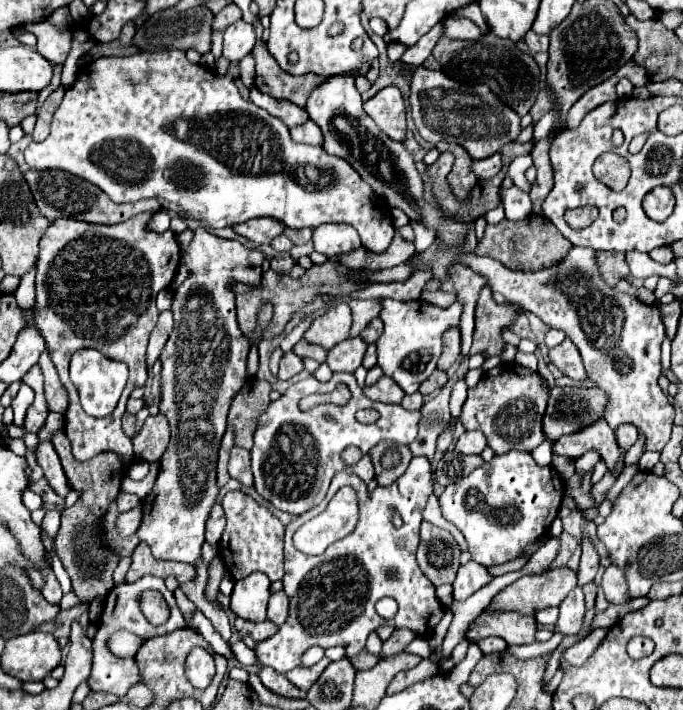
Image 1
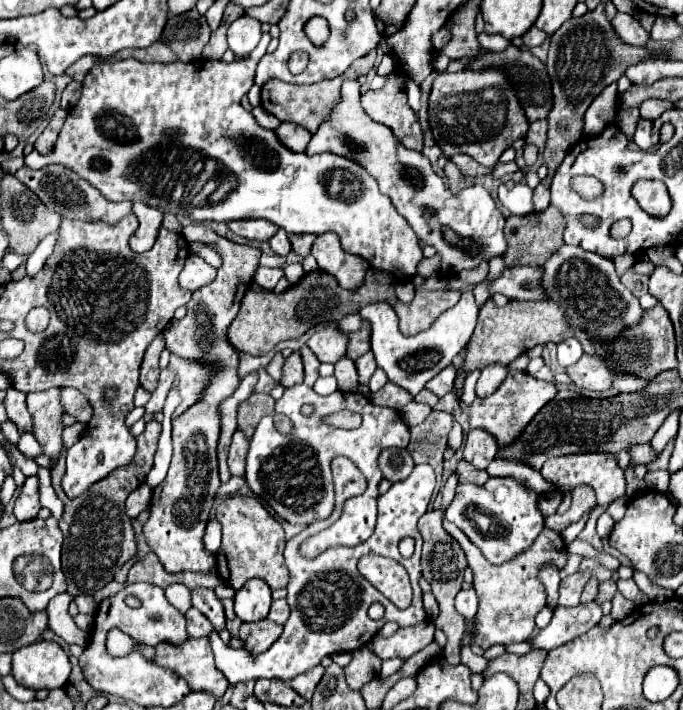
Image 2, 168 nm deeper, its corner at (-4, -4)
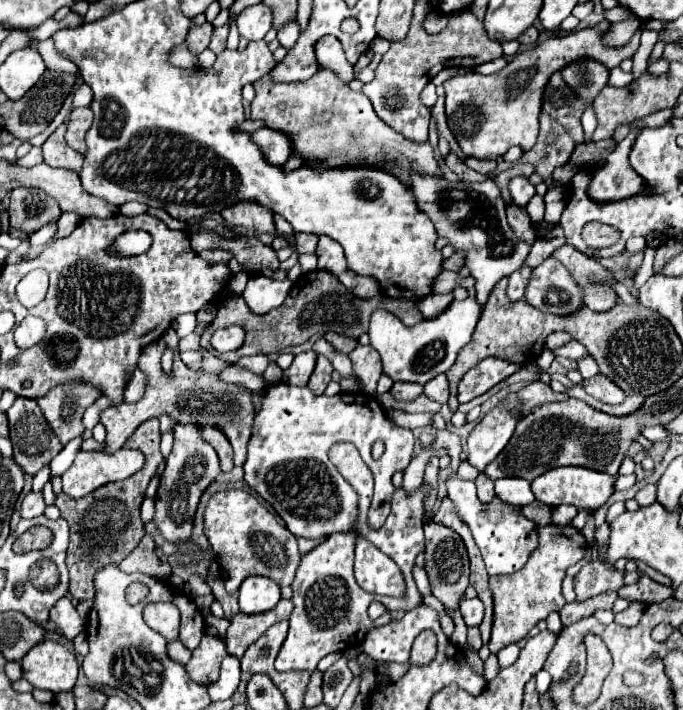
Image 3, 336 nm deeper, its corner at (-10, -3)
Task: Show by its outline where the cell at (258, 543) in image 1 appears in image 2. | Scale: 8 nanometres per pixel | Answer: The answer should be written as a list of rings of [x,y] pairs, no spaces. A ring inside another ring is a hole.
[[[229,496],[217,506],[217,520],[223,528],[223,542],[217,552],[217,572],[225,584],[239,590],[247,580],[261,578],[271,590],[285,588],[289,582],[289,572],[283,560],[285,532],[283,526],[263,508],[263,504],[253,496]]]

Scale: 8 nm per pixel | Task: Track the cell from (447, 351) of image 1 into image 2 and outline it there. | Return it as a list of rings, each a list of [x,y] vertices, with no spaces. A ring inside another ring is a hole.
[[[449,366],[449,368],[441,370],[425,388],[441,398],[453,390],[453,380],[455,380],[455,370],[453,370],[453,366]]]

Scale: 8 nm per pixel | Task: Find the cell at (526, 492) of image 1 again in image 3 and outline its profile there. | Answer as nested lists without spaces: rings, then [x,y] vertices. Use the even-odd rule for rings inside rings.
[[[455,473],[447,479],[447,493],[449,493],[449,499],[453,501],[459,517],[471,529],[473,539],[475,539],[477,547],[481,549],[481,555],[483,555],[483,561],[487,565],[489,575],[515,573],[515,571],[519,571],[527,563],[529,555],[539,545],[539,533],[537,533],[535,521],[527,519],[521,513],[519,505],[505,503],[499,497],[493,497],[493,501],[483,503],[477,497],[475,483],[473,481],[461,481]]]

